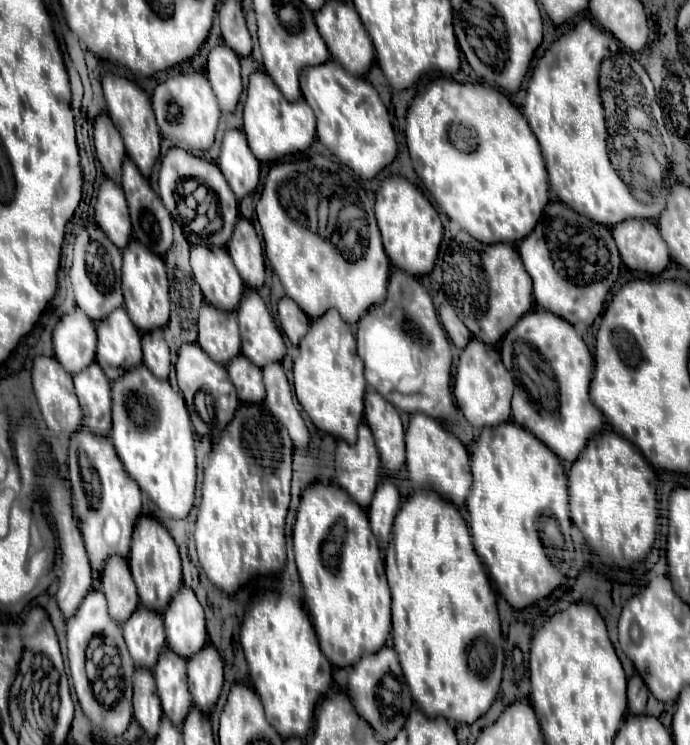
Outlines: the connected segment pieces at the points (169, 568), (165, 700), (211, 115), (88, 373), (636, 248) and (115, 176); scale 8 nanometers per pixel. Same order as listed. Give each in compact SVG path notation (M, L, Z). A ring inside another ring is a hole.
M140 518L140 522L136 522L128 566L138 588L140 604L148 610L162 614L182 586L182 568L180 568L180 554L176 542L160 522L152 518Z
M164 650L164 658L160 658L152 674L162 700L164 716L174 726L180 728L186 714L192 708L192 696L188 690L184 658L176 658L176 654L168 654L168 650Z
M190 72L190 74L178 74L160 86L156 86L152 94L152 106L154 114L158 120L158 126L162 130L164 138L174 140L178 146L186 150L210 150L214 144L214 134L218 130L218 118L220 118L220 108L216 102L216 96L212 94L212 88L208 86L208 80L202 72ZM176 102L180 106L182 118L180 120L168 120L166 118L166 104Z
M92 364L88 366L88 370L76 374L74 386L84 414L84 426L96 436L108 436L112 428L110 420L112 392L110 392L110 382L100 370L100 366Z
M624 220L612 228L622 262L630 270L660 274L666 270L670 256L654 222Z
M108 114L98 116L94 124L94 150L96 158L102 164L104 174L114 182L120 184L120 172L122 172L122 162L126 156L124 142L120 138L120 132L108 118Z

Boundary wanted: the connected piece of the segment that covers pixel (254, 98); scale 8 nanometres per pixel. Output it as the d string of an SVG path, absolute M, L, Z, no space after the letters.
M254 72L248 84L248 98L244 104L244 134L252 154L260 162L272 162L282 156L304 152L316 138L316 116L312 108L300 98L298 102L286 102L272 78L264 72Z

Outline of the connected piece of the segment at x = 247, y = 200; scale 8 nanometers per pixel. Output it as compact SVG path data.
M248 195L240 201L239 211L241 216L246 219L251 219L255 215L255 204L252 195Z

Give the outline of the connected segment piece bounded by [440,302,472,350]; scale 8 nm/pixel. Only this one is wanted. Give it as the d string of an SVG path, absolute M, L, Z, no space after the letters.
M448 302L442 304L442 308L440 308L440 322L442 322L446 334L450 336L452 344L458 350L464 350L468 346L468 342L472 340L472 334L464 326L464 322L460 322L460 318L456 318L456 312L452 310L452 306L448 306Z

